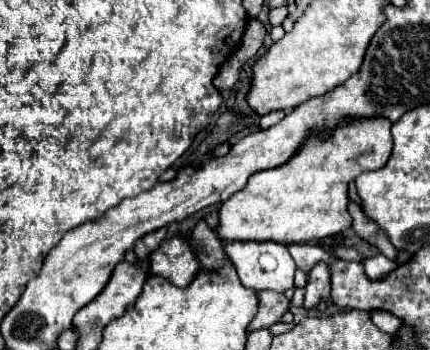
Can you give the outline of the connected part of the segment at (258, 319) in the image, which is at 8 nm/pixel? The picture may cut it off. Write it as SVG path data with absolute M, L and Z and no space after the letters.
M259 292L257 300L259 300L259 306L257 306L259 310L253 322L249 324L249 330L269 328L271 324L279 322L281 316L289 310L289 300L285 298L285 294L279 294L279 292Z

